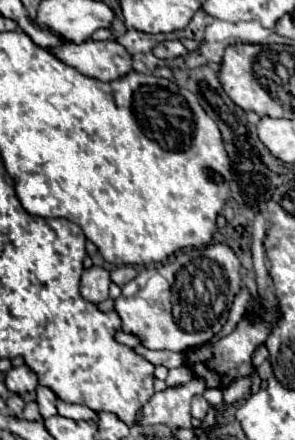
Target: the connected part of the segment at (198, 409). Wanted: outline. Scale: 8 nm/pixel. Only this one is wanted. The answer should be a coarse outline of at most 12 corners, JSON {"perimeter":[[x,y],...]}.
{"perimeter":[[204,396],[192,398],[192,416],[202,420],[210,410]]}

